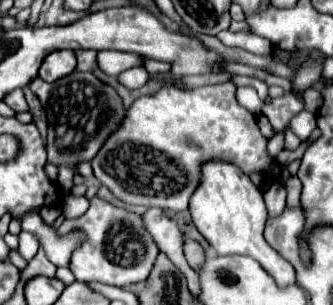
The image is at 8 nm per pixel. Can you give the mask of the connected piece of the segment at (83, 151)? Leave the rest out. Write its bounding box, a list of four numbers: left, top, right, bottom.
[28,70,126,174]

